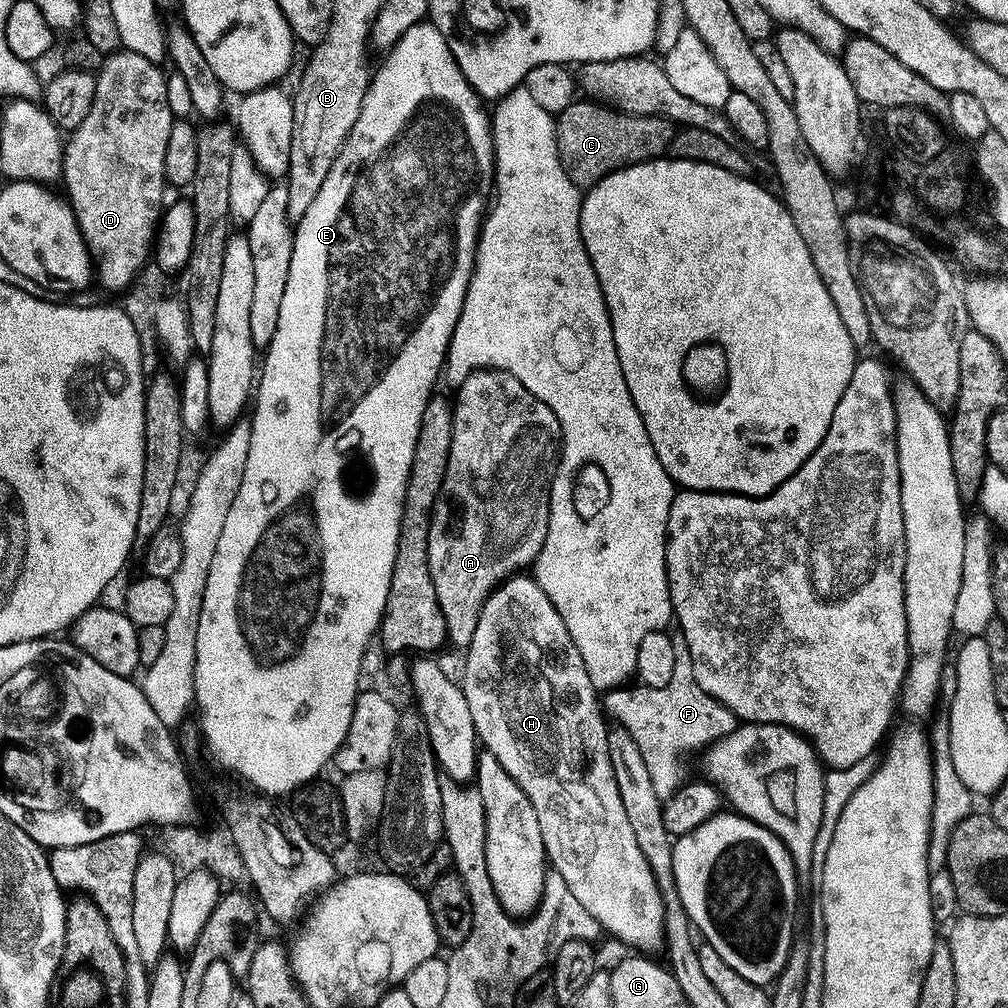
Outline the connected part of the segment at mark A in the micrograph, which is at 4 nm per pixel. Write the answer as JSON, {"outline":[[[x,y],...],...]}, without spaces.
{"outline":[[[481,370],[473,374],[461,388],[455,393],[454,411],[452,413],[452,449],[450,450],[450,462],[446,466],[446,478],[436,499],[436,509],[433,510],[428,526],[428,551],[426,559],[428,572],[432,575],[432,581],[436,587],[436,597],[440,599],[440,609],[444,611],[444,617],[448,623],[448,635],[451,643],[467,646],[472,643],[476,627],[480,621],[480,612],[484,609],[484,603],[488,600],[490,592],[486,590],[497,585],[496,572],[500,570],[501,577],[508,578],[515,574],[523,573],[535,565],[536,559],[542,554],[542,546],[546,546],[546,534],[550,530],[550,506],[552,505],[552,482],[556,479],[558,465],[562,459],[562,433],[560,423],[546,406],[518,378],[514,378],[508,372],[497,372],[495,370]]]}

